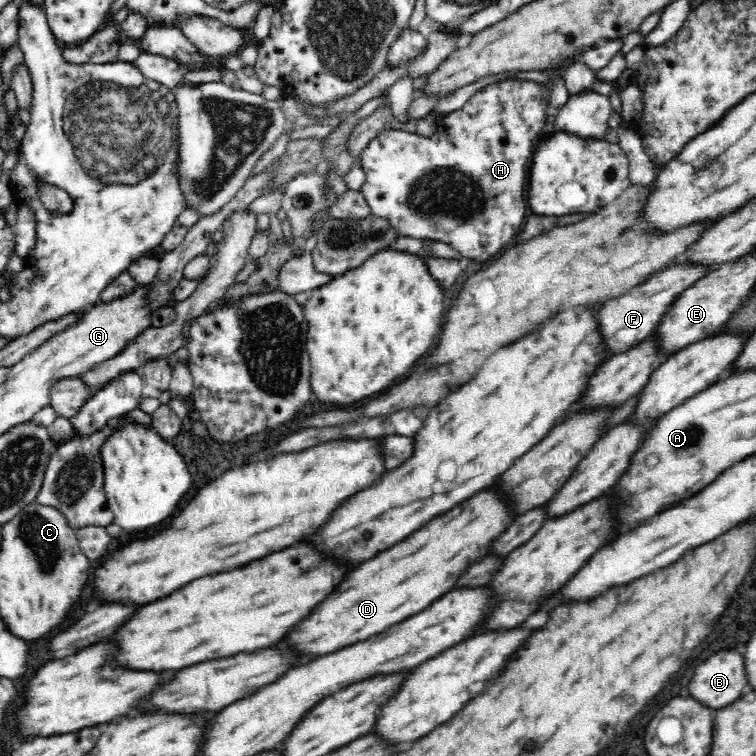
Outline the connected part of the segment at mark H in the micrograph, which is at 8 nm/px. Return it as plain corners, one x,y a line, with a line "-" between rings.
504,81
503,83
492,83
471,96
462,109
448,114
447,118
436,118
437,132
431,137
422,137
417,133
408,133
402,129
385,129
380,131
376,138
370,141
370,144
362,151
359,156
359,166
364,171
366,180
361,186
359,192
366,200
371,213
384,217
391,221
391,226
399,229
402,236
413,237
417,239
441,240
450,244
451,248
459,252
463,257
472,260
486,260
494,254
498,254
506,244
512,241
516,234
520,233
520,227
524,225
524,214
526,214
526,192
527,180
529,179
529,166
531,156
534,152
534,146
539,142
538,133
544,128
547,115
544,113
544,107
549,104
550,90
547,90
543,83
536,81

